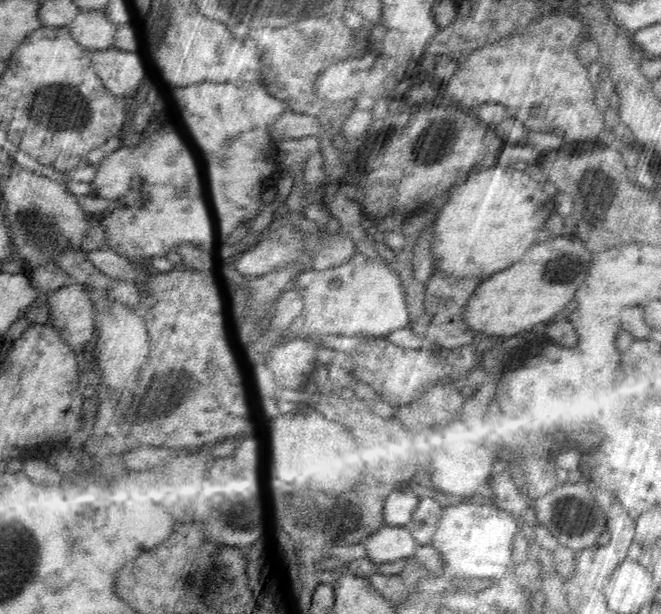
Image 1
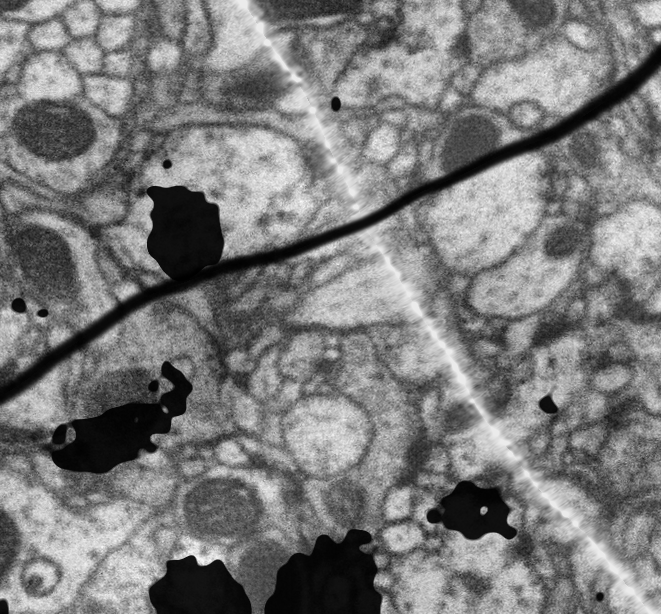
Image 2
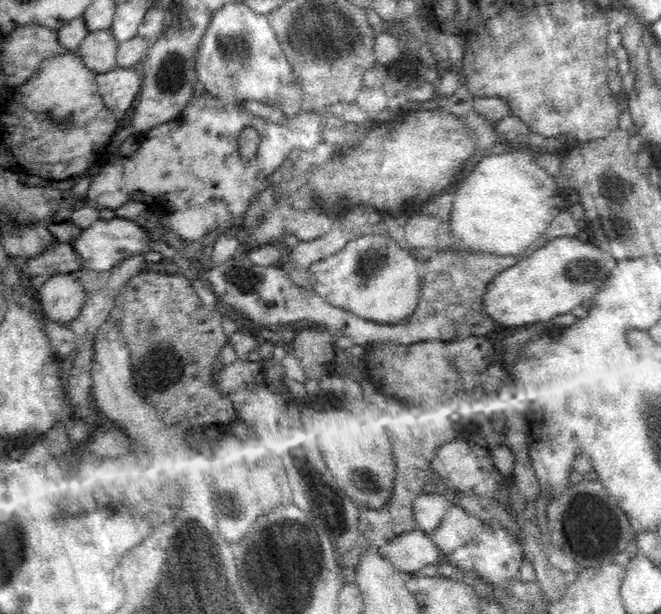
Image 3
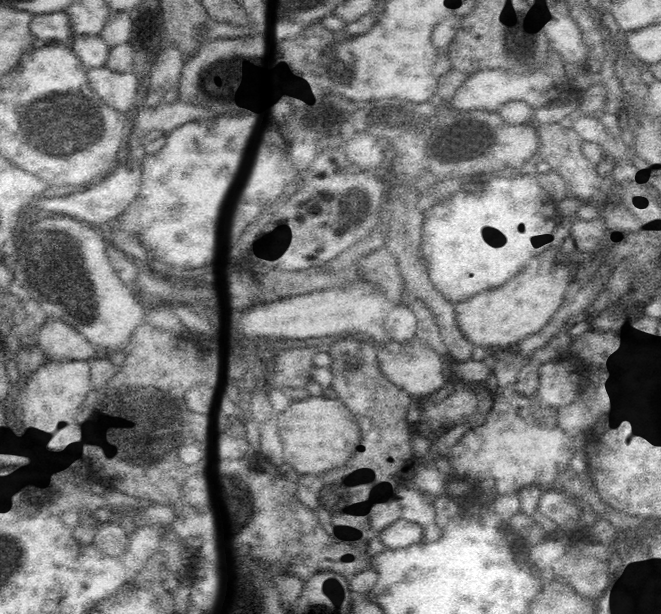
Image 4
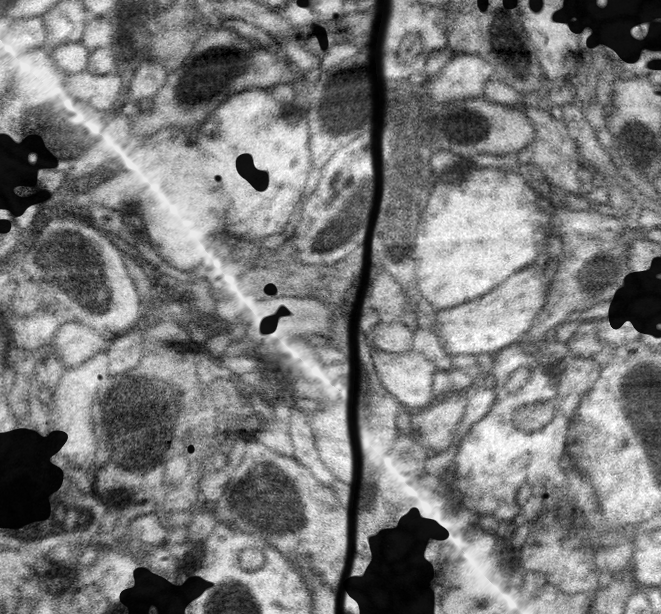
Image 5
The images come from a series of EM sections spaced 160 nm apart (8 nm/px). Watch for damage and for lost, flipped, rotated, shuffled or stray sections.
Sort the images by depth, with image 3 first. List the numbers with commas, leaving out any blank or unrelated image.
3, 1, 2, 4, 5

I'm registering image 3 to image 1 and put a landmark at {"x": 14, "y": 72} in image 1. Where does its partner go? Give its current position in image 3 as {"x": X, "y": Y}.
{"x": 23, "y": 99}

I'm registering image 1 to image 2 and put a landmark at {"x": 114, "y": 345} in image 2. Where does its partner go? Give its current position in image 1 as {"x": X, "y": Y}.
{"x": 132, "y": 355}

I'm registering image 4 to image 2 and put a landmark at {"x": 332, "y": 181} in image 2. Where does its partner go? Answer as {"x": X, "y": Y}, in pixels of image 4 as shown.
{"x": 294, "y": 163}

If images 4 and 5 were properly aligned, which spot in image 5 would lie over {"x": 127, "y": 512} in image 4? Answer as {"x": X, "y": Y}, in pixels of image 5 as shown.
{"x": 124, "y": 524}

